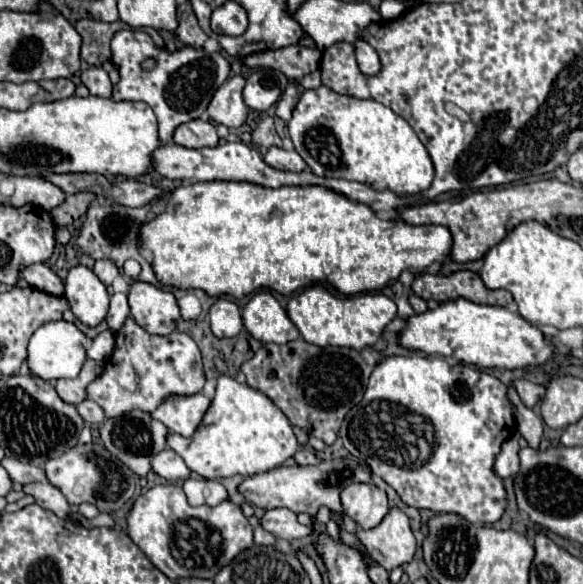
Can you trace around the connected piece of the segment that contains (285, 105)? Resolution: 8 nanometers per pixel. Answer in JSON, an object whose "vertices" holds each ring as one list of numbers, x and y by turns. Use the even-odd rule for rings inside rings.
{"vertices":[[289,81,285,91,283,91,283,97,281,101,277,103,277,117,281,117,283,121,289,121,291,119,291,113,295,109,295,103,297,103,297,97,299,97,299,91,297,91,297,83,295,81]]}

